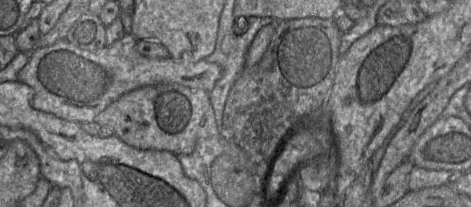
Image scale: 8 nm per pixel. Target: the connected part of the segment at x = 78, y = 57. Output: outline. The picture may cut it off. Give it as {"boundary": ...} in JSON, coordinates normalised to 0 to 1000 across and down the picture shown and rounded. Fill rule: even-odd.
{"boundary":[[[268,164],[257,193],[214,242],[191,251],[157,222],[142,193],[93,237],[68,246],[68,314],[45,367],[45,401],[66,420],[72,444],[68,517],[113,551],[123,570],[168,599],[202,589],[210,546],[268,449],[310,415],[335,406],[380,406],[403,430],[427,430],[446,449],[471,367],[471,329],[437,290],[420,300],[378,300],[369,285],[318,285],[291,242],[293,193],[280,164]]]}

